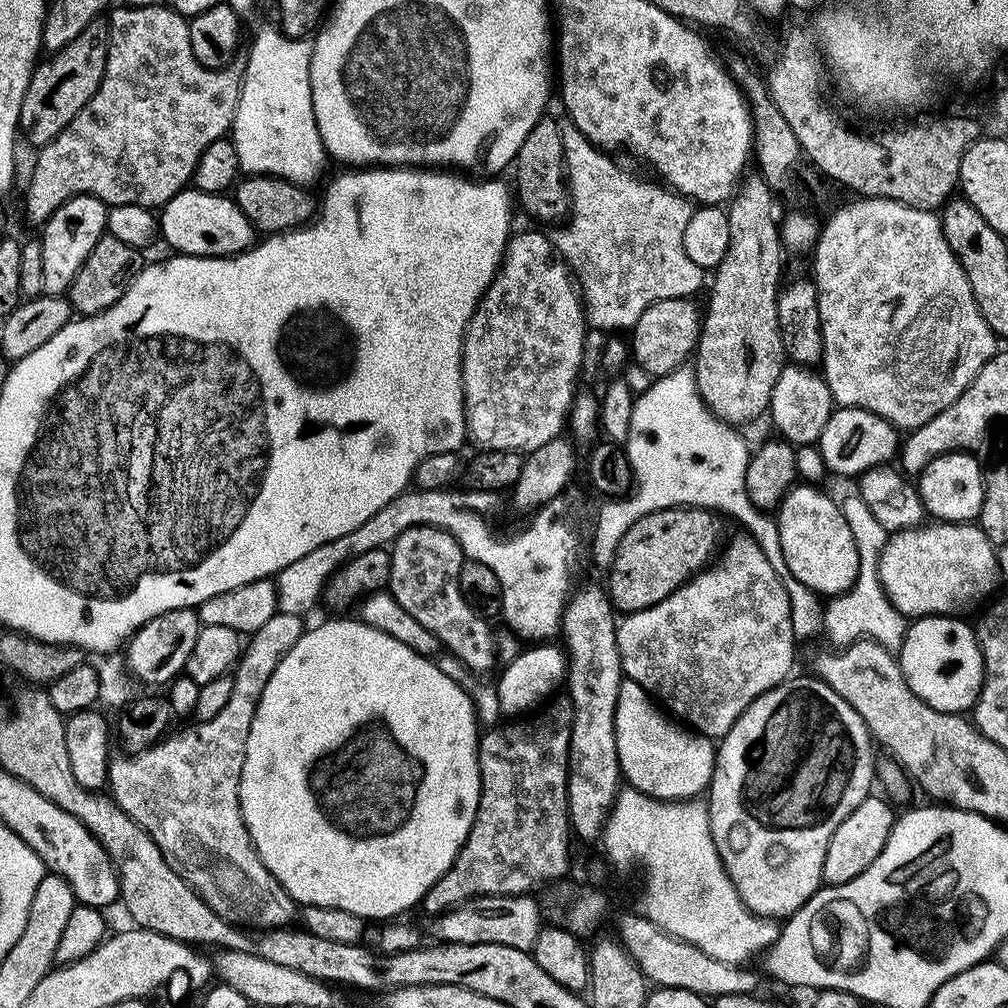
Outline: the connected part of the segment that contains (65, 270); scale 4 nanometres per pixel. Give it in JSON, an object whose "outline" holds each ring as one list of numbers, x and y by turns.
{"outline":[[75,196,62,202,62,206,50,214,42,226,41,232,44,233,38,236,42,246,43,295,64,296,67,293,78,270,82,270,82,262,90,258,90,250,94,250,98,238,105,236,109,209,109,205,93,196]]}

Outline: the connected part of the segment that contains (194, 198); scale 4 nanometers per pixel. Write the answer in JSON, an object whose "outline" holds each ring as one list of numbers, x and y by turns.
{"outline":[[195,190,182,191,162,205,158,212,158,232,162,238,164,235,173,253,186,256,236,256,247,252,258,236,235,199]]}

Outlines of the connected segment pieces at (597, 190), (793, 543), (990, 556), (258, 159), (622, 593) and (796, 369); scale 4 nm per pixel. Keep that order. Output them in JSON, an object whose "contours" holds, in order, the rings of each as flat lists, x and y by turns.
{"contours":[[[571,122,561,123,560,128,571,211,566,223,555,229,554,243,556,251,578,281,589,325,604,332,612,332,615,328,631,330,645,319,644,311,651,304,680,300,683,296,694,295,703,284,705,287,706,276,704,280,701,261,690,258,684,245,686,226,694,211,693,201,673,192,663,183,651,184,648,180,631,176,612,161,615,159,609,153,594,147]],[[807,482,797,483,788,491,774,519,780,531,782,554,786,554,786,566,790,566,790,574,794,574,798,582,810,586,810,590,814,590,817,596,831,598,841,596,842,593,852,589,860,573,862,561,860,561,860,548,856,545,856,536,852,533,843,510,826,493,819,492,820,490,819,487]],[[932,522,927,526,903,528,900,532,891,533,887,539,884,560,888,564,879,565,880,581,892,605,906,618,959,617,961,614,968,614,964,612,970,611,975,604,983,605,993,595,991,592,995,590,996,583,1001,583,997,549,975,523]],[[264,24,256,32,256,41,248,52,248,65,242,68,242,91,236,117,232,120,230,139,238,150,241,173,277,176,301,186,312,186,324,168,326,153,314,118,314,102,310,86,310,62,313,41,292,40,279,27]],[[667,508,666,510,658,510,646,514,642,518,638,518,638,522,634,522,634,526,630,526,630,530,626,530,626,534,622,538,622,542,618,542,618,546,614,549,610,556,610,565,612,564,612,573,608,576,608,584,606,583,606,591,612,601,612,607,617,613,627,614,629,612,641,612,650,606,654,606,658,602,662,602,674,590,678,590,691,580,697,572,709,567,710,561,717,555,718,547,716,543,720,540,720,524,716,521,717,513,707,508]],[[785,363,784,369,778,374,778,382,774,382,767,411,767,415,772,416,773,426,780,431,777,433,793,446,815,445,822,430,826,430,826,422,830,422,833,411,830,386,824,381,823,375,803,364]]]}

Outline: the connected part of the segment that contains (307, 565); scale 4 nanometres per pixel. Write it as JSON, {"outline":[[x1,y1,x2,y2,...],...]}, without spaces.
{"outline":[[380,516,370,518,366,522,362,522,362,526,358,526,358,530,350,530,350,534,346,534,342,538,334,538,334,542,326,542,322,546,318,546,318,550,310,550,310,554,298,558,298,562,282,569,274,580,278,589,279,607,285,612,304,614,307,613,307,608,315,606,316,600,318,604,318,597,323,593,324,585,327,584,336,569,346,563,349,558,362,554,366,550,385,547,386,540,384,541,380,537,381,522]]}

